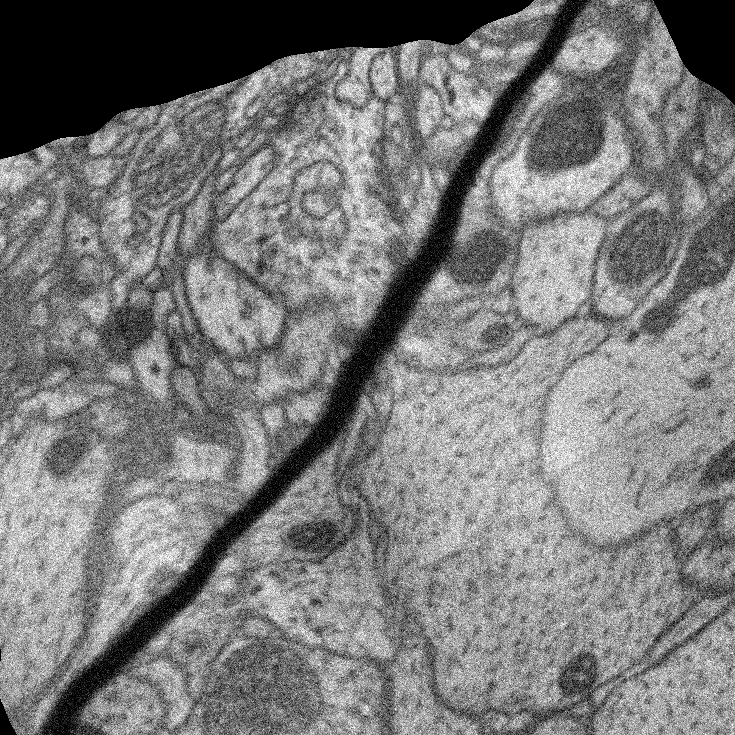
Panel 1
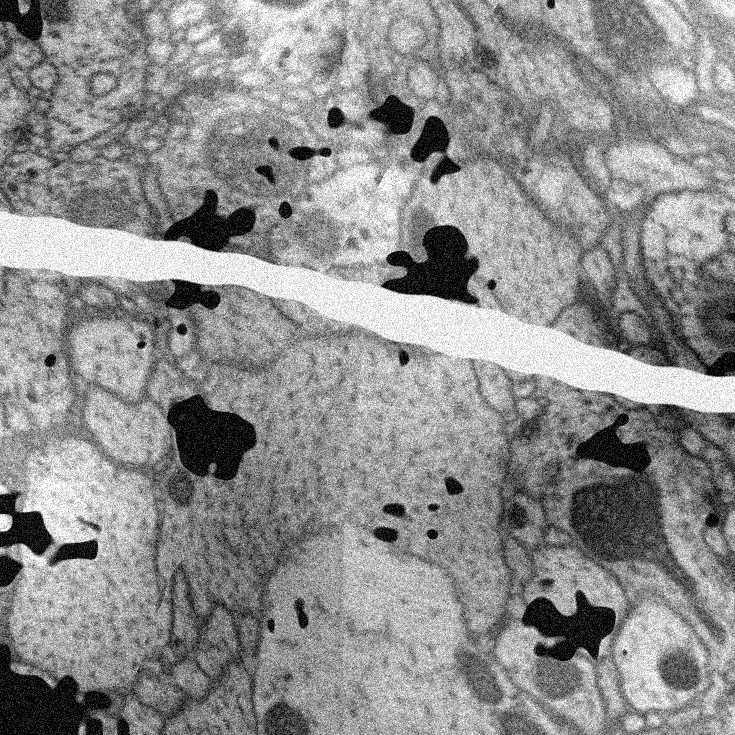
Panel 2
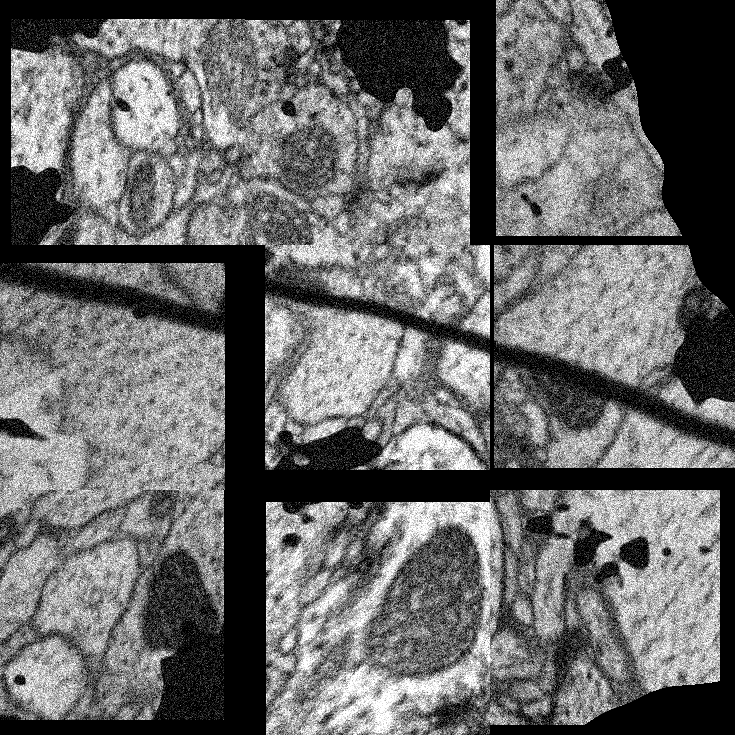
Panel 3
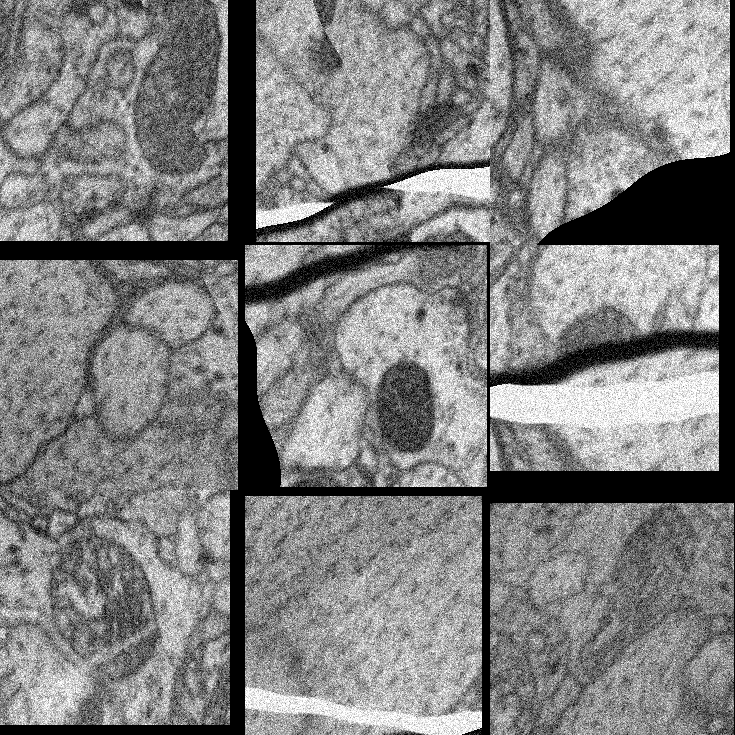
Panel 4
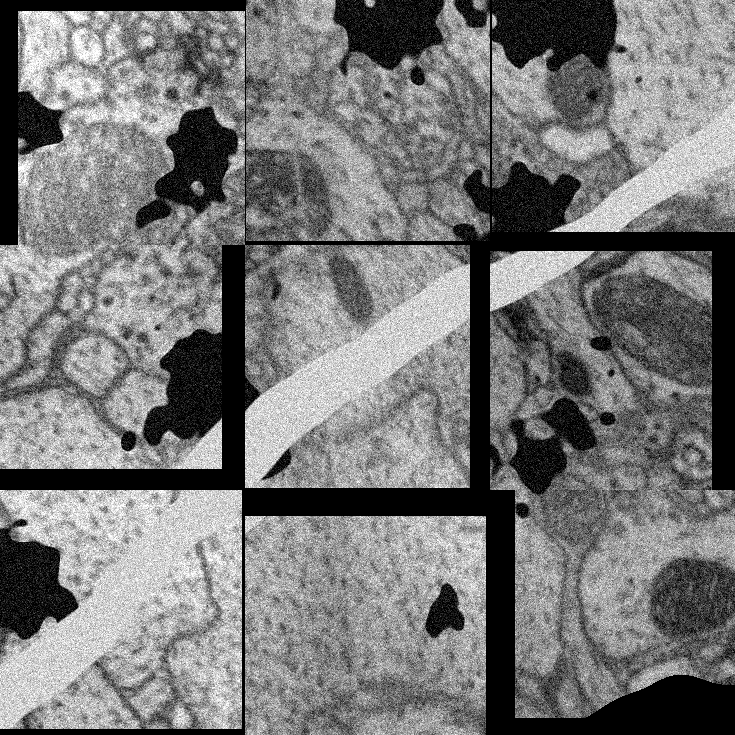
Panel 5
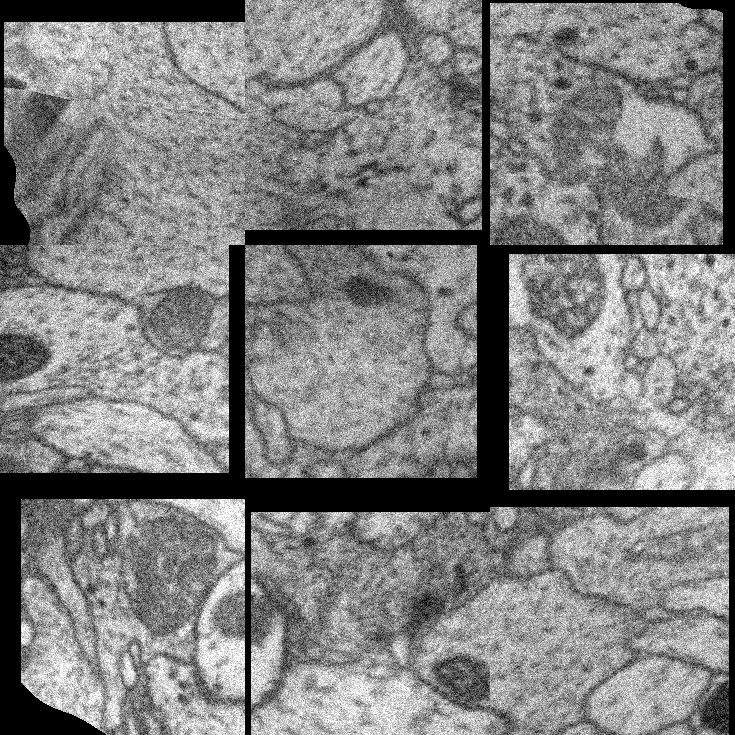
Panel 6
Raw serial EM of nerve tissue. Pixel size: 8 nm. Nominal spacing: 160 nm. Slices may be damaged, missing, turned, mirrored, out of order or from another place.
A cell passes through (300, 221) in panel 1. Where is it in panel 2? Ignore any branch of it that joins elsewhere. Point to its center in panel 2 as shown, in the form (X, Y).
(734, 332)

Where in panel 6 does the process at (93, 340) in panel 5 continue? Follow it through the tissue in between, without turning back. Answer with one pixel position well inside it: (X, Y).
(375, 70)

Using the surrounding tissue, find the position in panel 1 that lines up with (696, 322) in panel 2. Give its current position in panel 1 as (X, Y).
(317, 249)

